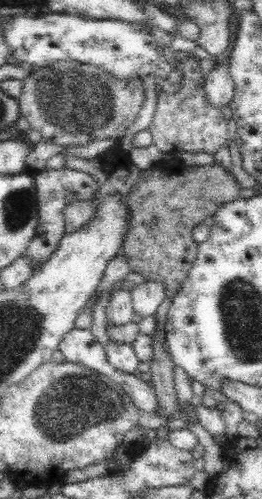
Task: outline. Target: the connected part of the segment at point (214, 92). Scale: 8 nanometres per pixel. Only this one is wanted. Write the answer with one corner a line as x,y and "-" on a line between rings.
216,64
205,77
203,85
208,102
216,108
222,108
231,103
234,95
234,84
229,74
229,65

